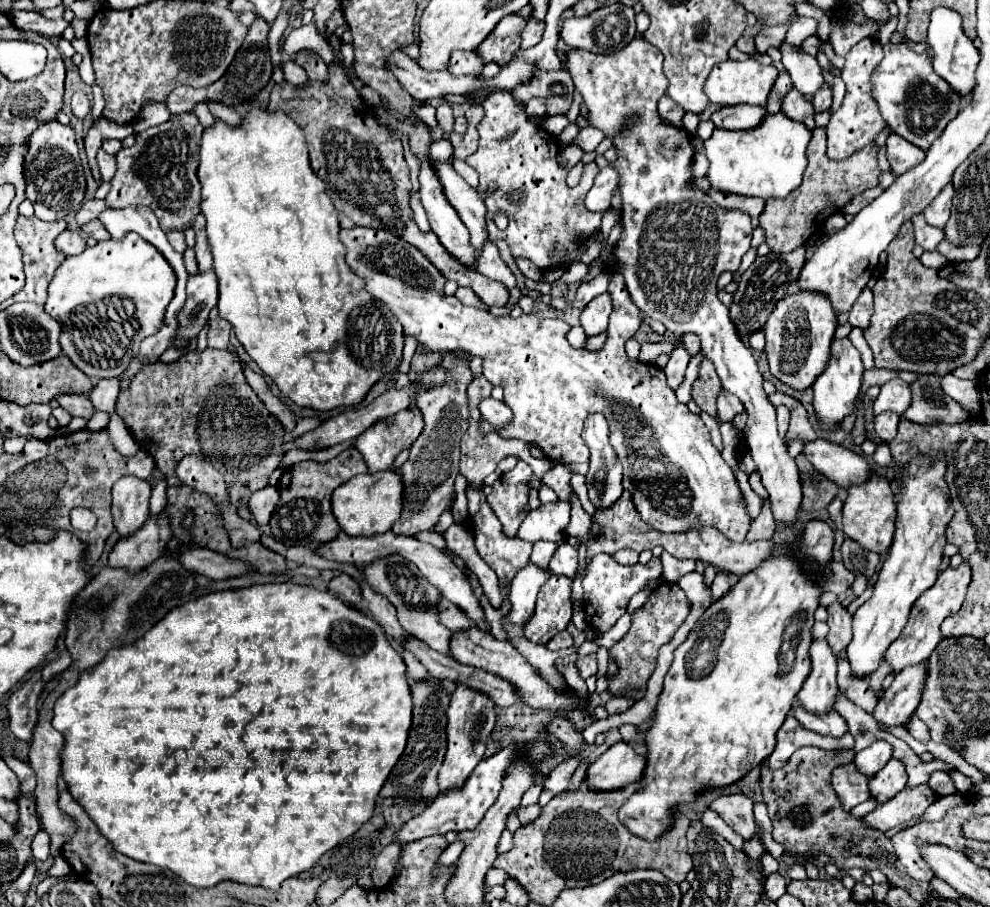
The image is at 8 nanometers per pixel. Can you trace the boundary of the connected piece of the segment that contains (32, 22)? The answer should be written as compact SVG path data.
M26 10L13 11L11 19L20 29L32 30L45 36L61 36L69 25L64 18L46 19L34 11Z

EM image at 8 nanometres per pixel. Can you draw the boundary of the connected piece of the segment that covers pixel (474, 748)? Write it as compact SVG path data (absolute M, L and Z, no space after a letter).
M465 683L455 685L455 691L451 693L451 703L447 709L447 753L439 769L439 791L441 793L463 785L463 781L467 779L467 773L471 773L471 769L475 769L475 765L483 759L487 739L491 737L495 719L497 719L495 707L497 707L495 701L483 691L471 689Z

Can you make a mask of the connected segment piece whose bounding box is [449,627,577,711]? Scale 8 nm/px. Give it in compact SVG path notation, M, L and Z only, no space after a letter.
M471 627L467 631L457 631L451 633L449 639L449 655L463 663L463 665L471 665L471 667L479 667L479 669L487 669L489 673L497 673L501 677L507 677L507 681L511 681L517 689L519 695L523 697L523 703L535 707L535 709L551 709L551 711L571 711L577 705L569 699L569 695L565 691L555 691L551 689L551 685L547 685L537 673L535 669L531 669L531 665L527 665L527 661L523 661L523 657L519 655L519 651L507 643L507 641L497 641L493 635L487 633L479 633L479 629Z

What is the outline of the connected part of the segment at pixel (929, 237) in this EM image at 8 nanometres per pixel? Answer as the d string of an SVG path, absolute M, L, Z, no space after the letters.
M915 215L911 221L913 221L913 227L915 227L915 241L917 241L917 245L921 245L925 251L935 251L937 243L945 237L945 233L941 229L929 227L923 221L923 215Z

